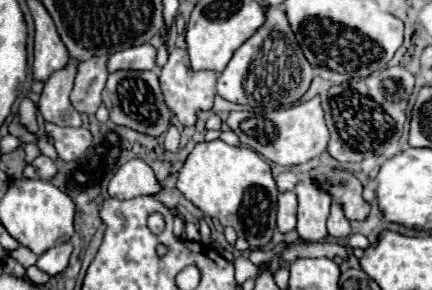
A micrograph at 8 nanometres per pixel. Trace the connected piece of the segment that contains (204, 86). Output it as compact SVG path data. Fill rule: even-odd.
M172 48L166 66L160 70L160 86L164 92L166 106L172 114L184 124L194 126L196 124L196 112L198 110L212 110L214 96L216 96L216 72L210 70L192 70L188 62L188 52L184 48Z

